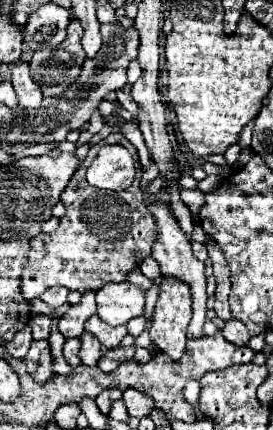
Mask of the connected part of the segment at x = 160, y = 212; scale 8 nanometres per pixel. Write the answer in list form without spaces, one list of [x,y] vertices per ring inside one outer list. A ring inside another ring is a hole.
[[[145,193],[145,203],[147,203],[149,211],[155,215],[157,225],[159,225],[159,237],[157,237],[157,241],[155,241],[155,249],[153,249],[151,255],[153,255],[153,259],[159,261],[161,273],[163,273],[165,277],[175,277],[175,279],[179,279],[179,281],[183,281],[183,283],[189,285],[192,296],[192,317],[187,328],[187,337],[189,337],[189,339],[201,339],[201,337],[205,337],[205,335],[203,335],[203,323],[207,321],[207,293],[205,293],[207,277],[205,277],[205,273],[203,273],[205,265],[193,257],[191,243],[189,243],[189,239],[185,237],[185,233],[179,229],[177,219],[167,211],[165,201],[163,201],[161,197],[157,197],[157,195],[155,195],[155,199],[157,199],[157,203],[151,205],[151,203],[149,203],[149,197],[147,197],[147,193]]]

